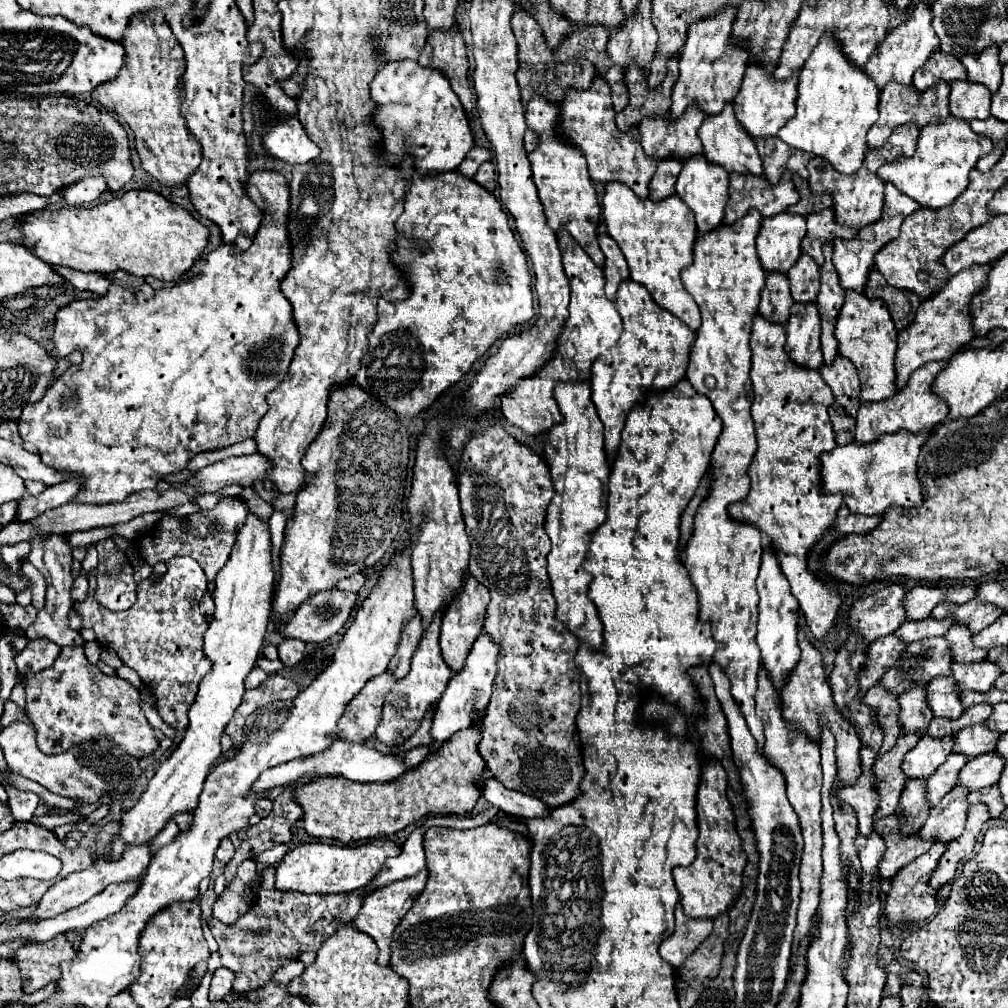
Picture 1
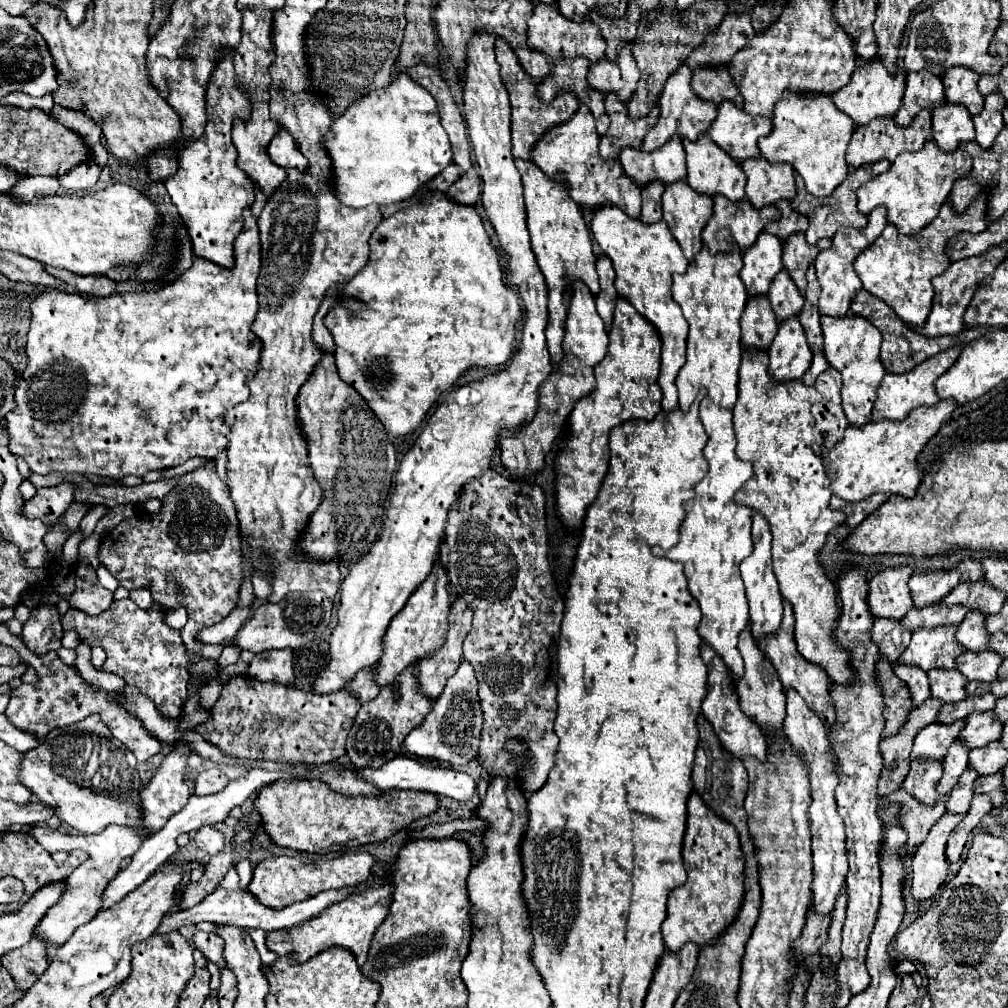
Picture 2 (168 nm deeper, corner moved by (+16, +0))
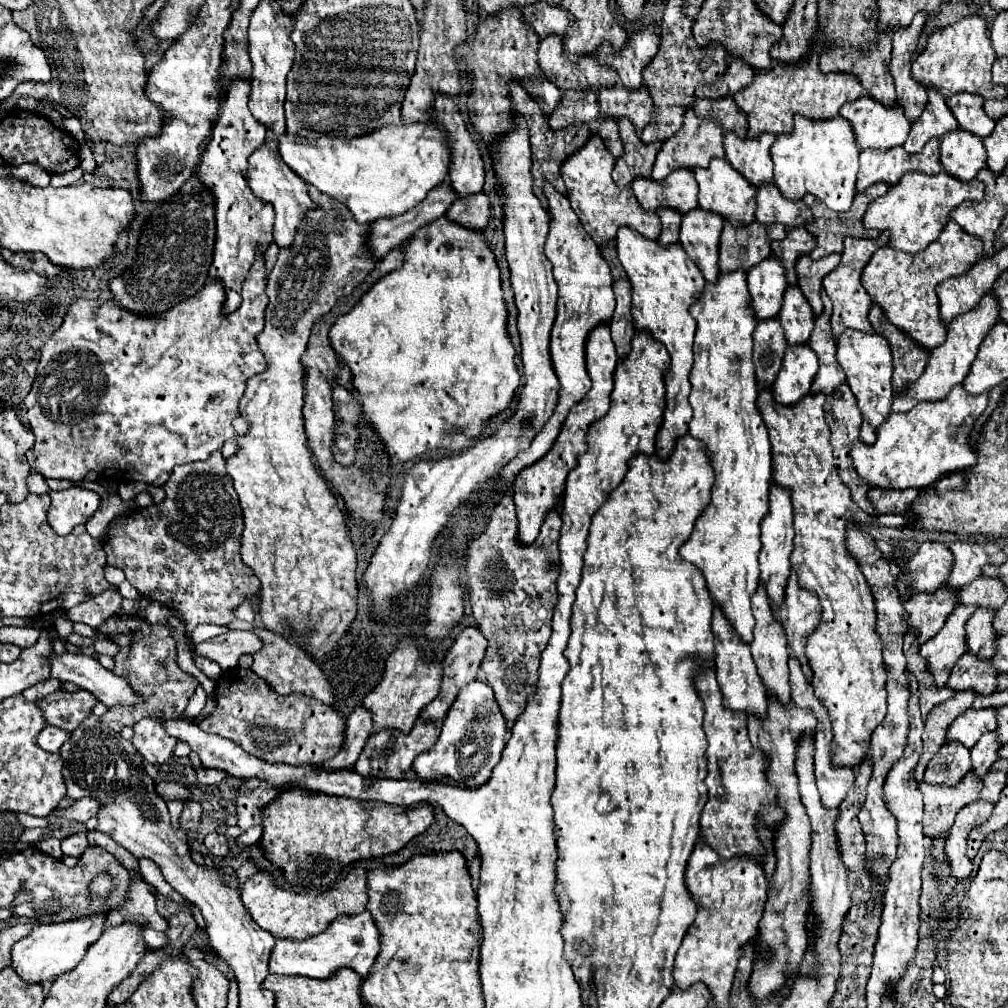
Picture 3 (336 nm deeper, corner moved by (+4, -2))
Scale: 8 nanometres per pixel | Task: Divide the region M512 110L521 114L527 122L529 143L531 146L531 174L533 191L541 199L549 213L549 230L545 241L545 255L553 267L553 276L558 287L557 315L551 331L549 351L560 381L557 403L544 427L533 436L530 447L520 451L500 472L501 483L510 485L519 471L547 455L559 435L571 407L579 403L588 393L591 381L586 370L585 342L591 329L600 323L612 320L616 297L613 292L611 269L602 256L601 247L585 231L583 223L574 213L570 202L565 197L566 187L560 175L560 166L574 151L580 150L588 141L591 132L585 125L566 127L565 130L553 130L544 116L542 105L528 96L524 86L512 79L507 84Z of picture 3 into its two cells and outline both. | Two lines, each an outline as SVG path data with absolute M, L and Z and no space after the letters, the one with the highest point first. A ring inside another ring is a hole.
M512 79L508 82L507 91L509 92L512 110L524 116L525 122L527 122L529 143L532 152L531 174L533 177L533 191L535 195L541 199L543 206L546 207L547 199L543 193L544 181L550 182L560 193L566 194L567 190L560 175L561 163L565 161L567 157L571 157L574 151L580 150L580 147L586 144L591 132L585 125L566 127L565 130L553 130L549 126L546 116L544 116L542 105L537 102L537 99L528 96L528 93L524 90L524 86L522 86L520 82L517 82L517 79Z
M548 181L543 183L543 193L547 199L549 230L545 241L545 255L553 267L553 276L558 287L557 315L551 331L549 351L560 381L557 403L544 427L533 436L530 447L520 451L500 472L501 483L510 485L519 471L547 455L559 435L571 407L579 403L588 393L591 381L586 370L585 342L591 329L600 323L612 320L616 297L613 292L611 269L602 256L601 247L585 231L583 223L574 213L565 194L560 193Z

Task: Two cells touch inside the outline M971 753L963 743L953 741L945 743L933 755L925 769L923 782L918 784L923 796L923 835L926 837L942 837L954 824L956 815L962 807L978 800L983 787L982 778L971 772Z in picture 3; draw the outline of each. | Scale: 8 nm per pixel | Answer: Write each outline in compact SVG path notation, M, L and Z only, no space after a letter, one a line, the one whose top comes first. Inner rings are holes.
M958 741L947 742L930 759L923 782L955 787L968 772L971 772L971 768L970 750Z
M968 772L955 787L920 782L918 788L923 796L923 835L932 839L945 837L958 811L977 801L982 787L982 778L973 772Z

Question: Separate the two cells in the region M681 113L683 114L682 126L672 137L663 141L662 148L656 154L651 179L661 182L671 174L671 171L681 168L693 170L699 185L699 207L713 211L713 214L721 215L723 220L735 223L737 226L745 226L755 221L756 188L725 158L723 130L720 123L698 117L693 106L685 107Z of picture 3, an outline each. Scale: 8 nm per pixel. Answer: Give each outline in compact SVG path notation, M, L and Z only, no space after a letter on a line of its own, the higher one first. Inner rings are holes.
M693 106L685 107L681 111L683 114L683 123L680 129L665 139L662 148L656 154L653 171L651 171L651 179L657 182L667 178L671 171L681 168L695 170L696 167L706 168L713 158L725 158L725 150L723 147L723 130L720 123L707 118L700 118L694 112Z
M713 158L708 167L696 167L693 172L699 185L699 207L713 211L713 214L721 215L723 220L735 223L737 226L745 226L755 221L756 188L745 179L744 175L738 173L726 158Z

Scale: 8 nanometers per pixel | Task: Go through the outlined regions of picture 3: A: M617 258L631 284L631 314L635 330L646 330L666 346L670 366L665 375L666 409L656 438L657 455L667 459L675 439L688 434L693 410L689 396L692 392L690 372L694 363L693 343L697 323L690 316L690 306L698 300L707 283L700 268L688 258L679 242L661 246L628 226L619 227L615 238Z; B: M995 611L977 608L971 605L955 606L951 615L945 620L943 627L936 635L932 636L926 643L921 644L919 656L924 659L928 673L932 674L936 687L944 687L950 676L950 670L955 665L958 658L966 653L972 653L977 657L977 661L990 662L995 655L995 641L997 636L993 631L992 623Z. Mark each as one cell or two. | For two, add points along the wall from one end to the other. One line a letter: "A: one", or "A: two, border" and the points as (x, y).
A: one
B: two, border (976, 607), (964, 623), (966, 651)

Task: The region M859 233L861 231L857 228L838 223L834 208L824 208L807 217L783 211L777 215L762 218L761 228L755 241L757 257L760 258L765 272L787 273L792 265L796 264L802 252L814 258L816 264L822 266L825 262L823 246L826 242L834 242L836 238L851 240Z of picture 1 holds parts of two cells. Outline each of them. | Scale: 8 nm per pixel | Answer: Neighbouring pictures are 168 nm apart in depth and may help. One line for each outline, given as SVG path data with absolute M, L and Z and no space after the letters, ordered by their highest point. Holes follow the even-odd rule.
M824 208L807 215L807 230L802 239L801 251L822 266L825 262L823 246L826 242L834 242L836 238L851 240L859 233L861 231L857 228L838 223L834 208Z
M783 211L762 218L755 244L765 272L787 273L796 264L806 230L807 217L799 214Z

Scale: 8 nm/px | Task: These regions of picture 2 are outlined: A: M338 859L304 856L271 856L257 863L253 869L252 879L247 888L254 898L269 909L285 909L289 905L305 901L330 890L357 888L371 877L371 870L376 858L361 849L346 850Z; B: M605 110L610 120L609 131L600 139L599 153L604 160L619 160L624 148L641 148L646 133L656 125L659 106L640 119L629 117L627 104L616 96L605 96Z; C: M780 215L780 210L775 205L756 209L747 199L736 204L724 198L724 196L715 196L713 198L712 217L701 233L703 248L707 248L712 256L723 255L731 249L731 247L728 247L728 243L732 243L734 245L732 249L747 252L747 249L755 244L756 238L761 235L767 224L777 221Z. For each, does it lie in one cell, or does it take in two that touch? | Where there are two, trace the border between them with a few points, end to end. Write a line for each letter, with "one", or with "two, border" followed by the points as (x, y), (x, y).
A: one
B: one
C: one

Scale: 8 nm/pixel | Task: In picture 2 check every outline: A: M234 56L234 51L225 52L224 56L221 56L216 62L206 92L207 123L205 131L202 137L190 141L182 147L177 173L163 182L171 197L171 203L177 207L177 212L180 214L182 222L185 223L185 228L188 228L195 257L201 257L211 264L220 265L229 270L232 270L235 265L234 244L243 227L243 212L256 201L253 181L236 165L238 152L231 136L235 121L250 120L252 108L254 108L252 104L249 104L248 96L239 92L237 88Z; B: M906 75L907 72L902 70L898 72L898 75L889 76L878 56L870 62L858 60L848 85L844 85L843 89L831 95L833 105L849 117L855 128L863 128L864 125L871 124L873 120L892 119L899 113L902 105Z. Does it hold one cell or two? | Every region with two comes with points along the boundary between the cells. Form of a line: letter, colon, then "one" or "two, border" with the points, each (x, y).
A: one
B: one

